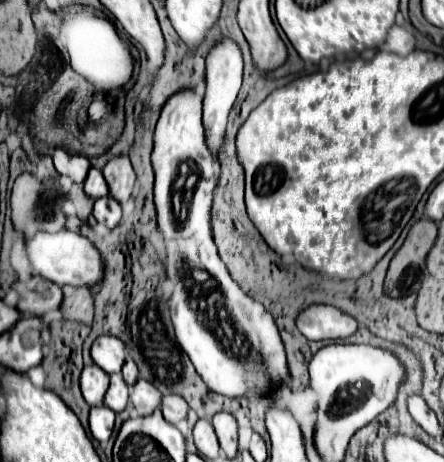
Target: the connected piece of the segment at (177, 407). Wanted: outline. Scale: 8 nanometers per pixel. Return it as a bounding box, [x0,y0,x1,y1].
[161,396,189,424]

